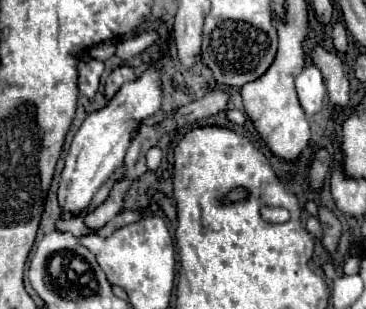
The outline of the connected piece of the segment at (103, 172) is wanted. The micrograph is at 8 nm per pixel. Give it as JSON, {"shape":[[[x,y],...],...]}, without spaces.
{"shape":[[[149,67],[135,81],[123,83],[123,87],[115,93],[113,99],[109,99],[103,109],[93,111],[85,117],[71,141],[71,149],[65,157],[65,167],[61,171],[57,189],[61,209],[69,211],[71,215],[79,215],[91,205],[97,189],[115,173],[117,167],[123,165],[123,157],[131,145],[131,133],[137,129],[137,125],[141,125],[143,119],[155,115],[161,109],[161,103],[161,69]]]}

